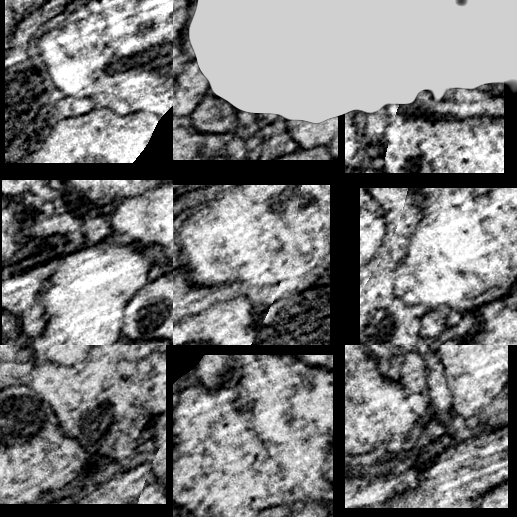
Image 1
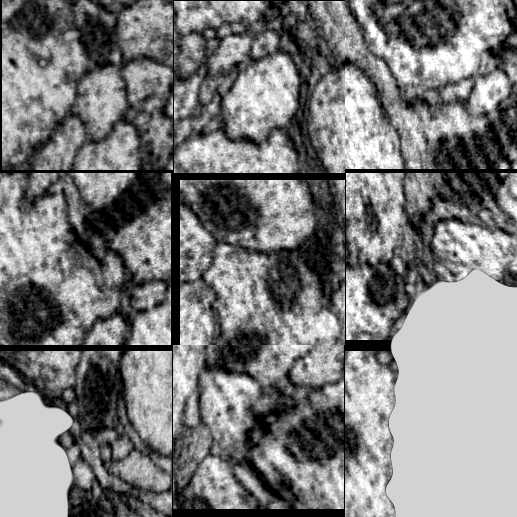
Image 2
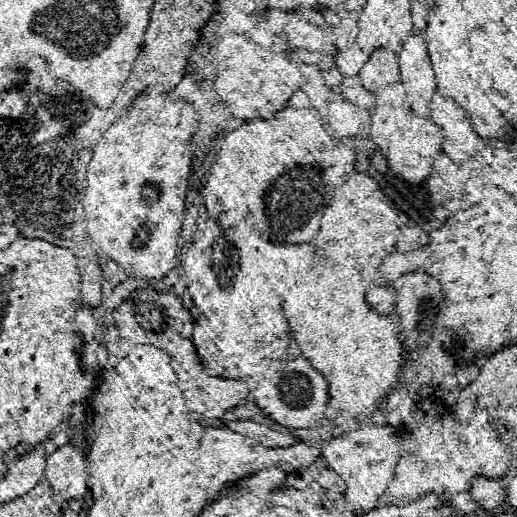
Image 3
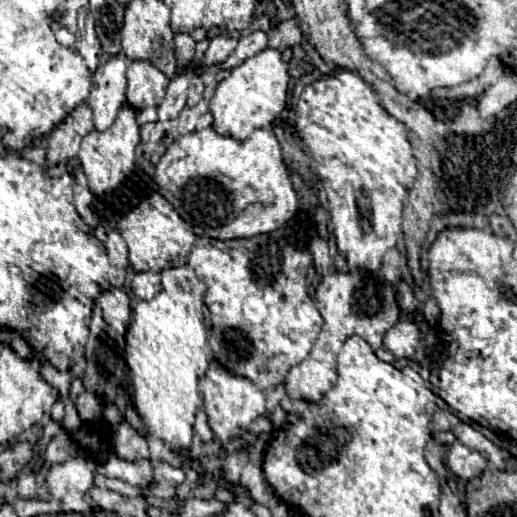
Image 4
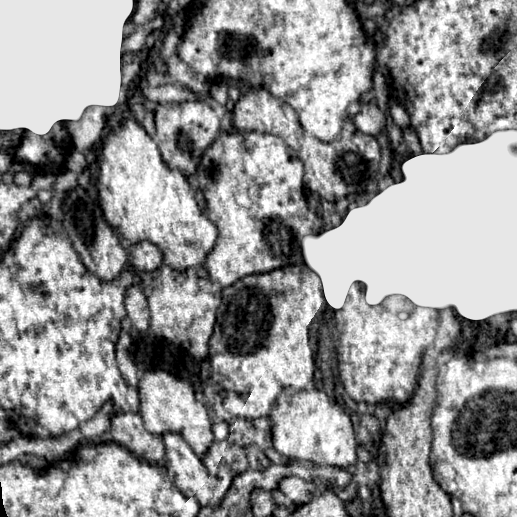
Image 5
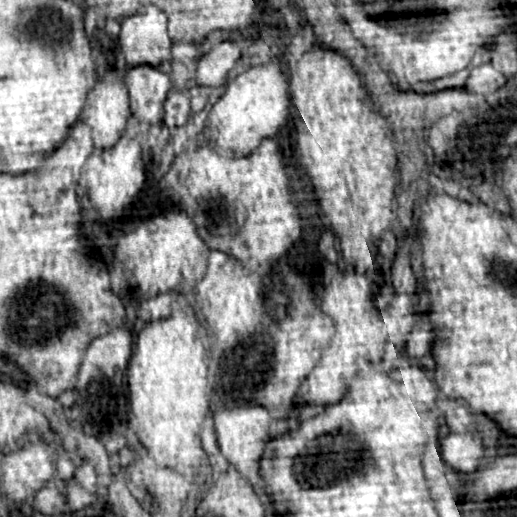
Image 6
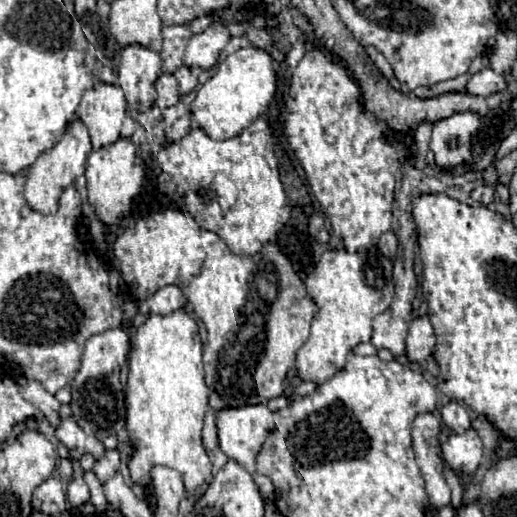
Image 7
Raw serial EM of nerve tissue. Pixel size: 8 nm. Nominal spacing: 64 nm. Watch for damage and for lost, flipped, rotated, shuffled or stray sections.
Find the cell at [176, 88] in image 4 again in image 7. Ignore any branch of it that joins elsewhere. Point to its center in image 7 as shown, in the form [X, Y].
[169, 93]

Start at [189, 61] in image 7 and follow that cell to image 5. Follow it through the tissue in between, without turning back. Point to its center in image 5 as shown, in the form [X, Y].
[301, 491]

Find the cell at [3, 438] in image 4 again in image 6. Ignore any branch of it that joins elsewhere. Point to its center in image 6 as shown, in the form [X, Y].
[2, 406]

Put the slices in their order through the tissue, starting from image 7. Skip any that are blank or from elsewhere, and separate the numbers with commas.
7, 6, 2, 4, 5, 1, 3

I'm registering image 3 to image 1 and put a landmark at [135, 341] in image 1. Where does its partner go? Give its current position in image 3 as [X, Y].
[286, 362]

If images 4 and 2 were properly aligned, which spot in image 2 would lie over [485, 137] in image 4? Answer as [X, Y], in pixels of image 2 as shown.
[475, 141]

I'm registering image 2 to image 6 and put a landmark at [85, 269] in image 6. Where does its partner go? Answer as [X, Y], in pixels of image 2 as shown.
[77, 268]

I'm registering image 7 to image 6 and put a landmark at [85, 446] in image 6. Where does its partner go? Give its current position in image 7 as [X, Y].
[84, 442]

